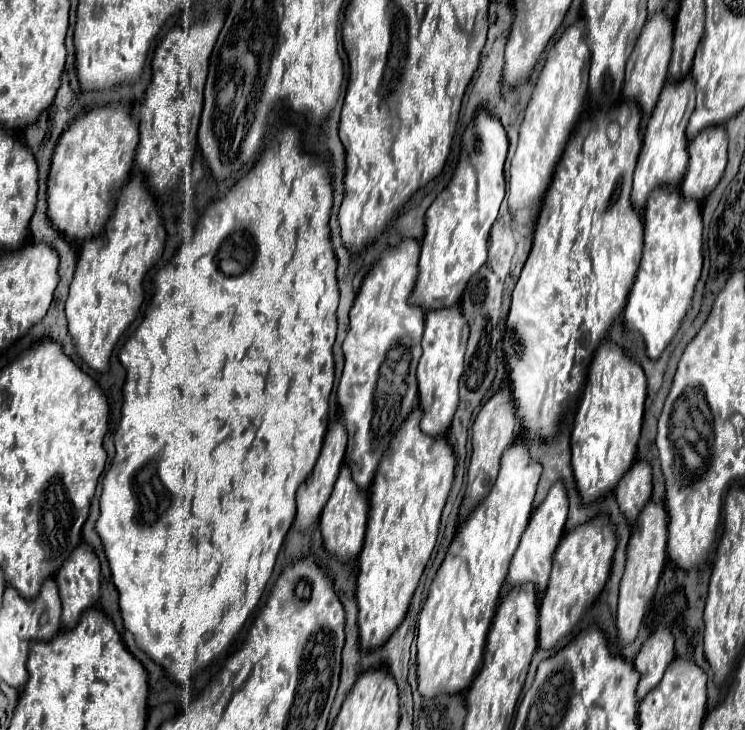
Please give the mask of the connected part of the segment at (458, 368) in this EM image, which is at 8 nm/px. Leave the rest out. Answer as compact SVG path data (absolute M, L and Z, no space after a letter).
M459 306L431 310L425 316L425 332L423 332L423 354L417 366L417 382L419 382L419 406L423 410L421 430L427 436L445 434L451 426L451 418L459 404L459 378L463 374L463 354L467 346L469 326L463 318L463 310Z

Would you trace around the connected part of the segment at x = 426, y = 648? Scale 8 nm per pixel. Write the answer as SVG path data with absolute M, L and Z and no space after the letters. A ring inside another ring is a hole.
M513 442L501 456L499 476L491 492L459 526L419 612L417 676L423 696L433 698L437 694L461 692L469 688L479 672L487 630L499 602L511 556L527 528L539 476L541 464L529 458L523 442Z

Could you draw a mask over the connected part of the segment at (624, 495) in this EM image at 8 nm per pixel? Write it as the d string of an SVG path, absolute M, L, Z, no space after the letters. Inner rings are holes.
M635 460L631 470L619 480L615 488L617 504L625 518L633 524L641 508L651 498L651 466L645 460Z

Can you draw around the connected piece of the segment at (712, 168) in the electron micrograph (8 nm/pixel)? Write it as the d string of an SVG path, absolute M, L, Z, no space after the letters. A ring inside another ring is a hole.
M713 126L697 134L689 144L689 166L681 192L685 198L705 200L719 184L727 166L727 132Z

